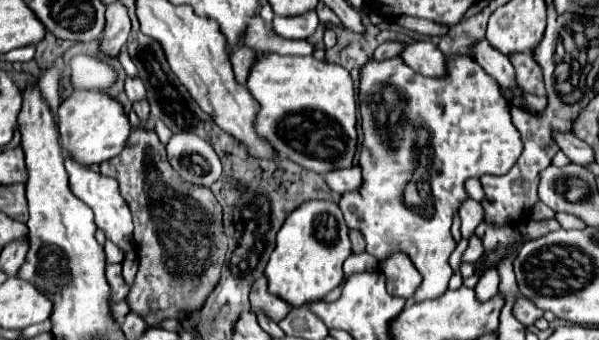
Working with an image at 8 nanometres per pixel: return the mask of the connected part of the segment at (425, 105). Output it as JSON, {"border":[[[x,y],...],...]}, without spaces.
{"border":[[[398,57],[380,63],[368,61],[362,67],[358,83],[358,109],[364,133],[360,151],[362,185],[356,191],[344,193],[338,201],[348,229],[362,233],[366,253],[376,259],[388,259],[394,253],[406,253],[410,257],[422,275],[422,285],[414,301],[436,299],[448,289],[452,277],[448,257],[456,249],[450,227],[460,205],[468,199],[464,183],[482,175],[506,175],[522,153],[522,139],[512,123],[510,103],[502,97],[498,83],[470,57],[450,57],[446,67],[448,77],[444,79],[424,77]]]}

